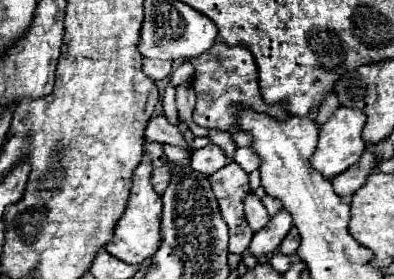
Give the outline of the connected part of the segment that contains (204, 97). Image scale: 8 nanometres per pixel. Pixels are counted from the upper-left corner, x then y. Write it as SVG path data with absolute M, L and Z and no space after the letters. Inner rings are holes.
M215 42L207 52L189 58L187 60L195 72L191 86L197 94L197 104L193 110L193 122L203 128L217 128L217 130L229 130L231 126L239 128L233 118L233 104L253 106L253 110L269 112L273 118L287 118L287 112L281 110L281 106L267 106L259 94L257 84L257 66L253 60L253 54L245 46L225 46L221 42Z

